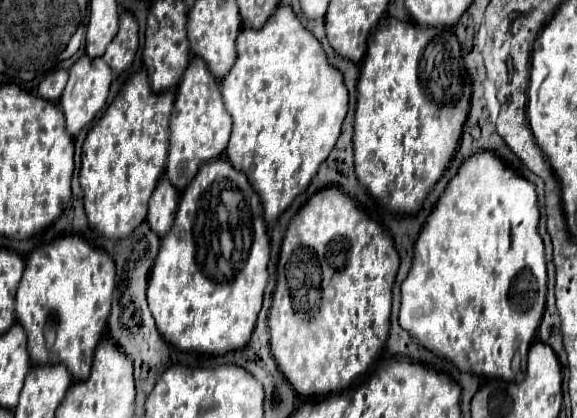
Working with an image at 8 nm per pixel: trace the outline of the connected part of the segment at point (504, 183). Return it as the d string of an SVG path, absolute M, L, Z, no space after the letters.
M489 151L477 153L469 157L459 173L449 181L443 197L439 199L437 207L429 215L425 227L419 233L419 239L415 243L415 259L413 267L407 275L407 279L401 285L401 313L399 313L399 323L403 329L411 333L411 337L417 339L417 343L435 353L437 357L449 359L459 371L491 377L491 379L503 379L503 381L523 381L527 373L527 351L533 345L539 321L545 311L545 297L547 297L547 271L545 271L545 251L543 251L543 241L537 231L539 223L539 209L537 209L537 195L535 195L535 185L525 181L519 173L507 169L499 157L495 157Z

